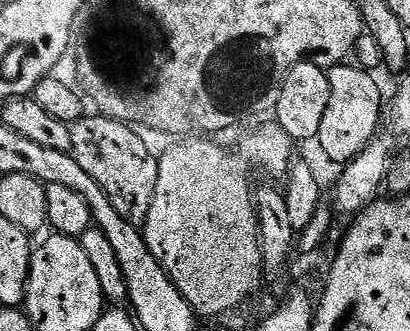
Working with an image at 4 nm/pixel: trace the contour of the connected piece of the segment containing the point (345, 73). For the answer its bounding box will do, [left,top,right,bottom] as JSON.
[317,63,385,166]

